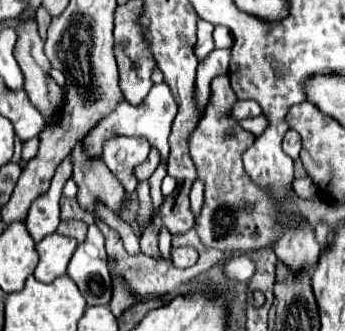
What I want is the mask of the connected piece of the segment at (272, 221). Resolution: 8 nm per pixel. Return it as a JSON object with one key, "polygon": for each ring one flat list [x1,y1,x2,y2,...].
{"polygon":[[226,74,212,80,212,98,204,116,190,138,190,156,196,164,198,178,204,180,204,204,196,220,196,232,206,246,216,246,222,252,256,250,256,246,272,246,272,240,282,236,282,224,276,212,276,200,268,190,256,186,242,166,242,154,254,144,256,136,240,128,228,118,228,110,236,102]]}

